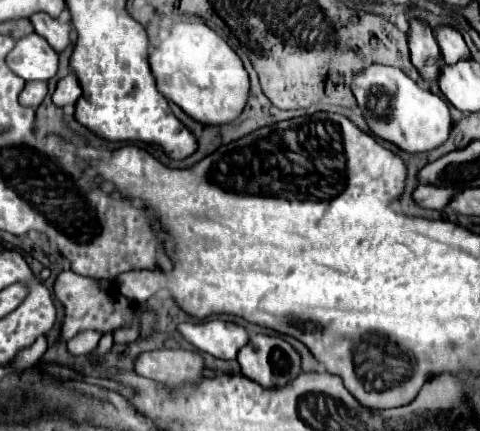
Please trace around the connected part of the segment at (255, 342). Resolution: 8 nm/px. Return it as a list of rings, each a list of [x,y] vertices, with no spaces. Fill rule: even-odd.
[[[256,333],[238,351],[242,375],[260,383],[262,387],[282,387],[294,379],[300,369],[300,355],[278,335]]]

